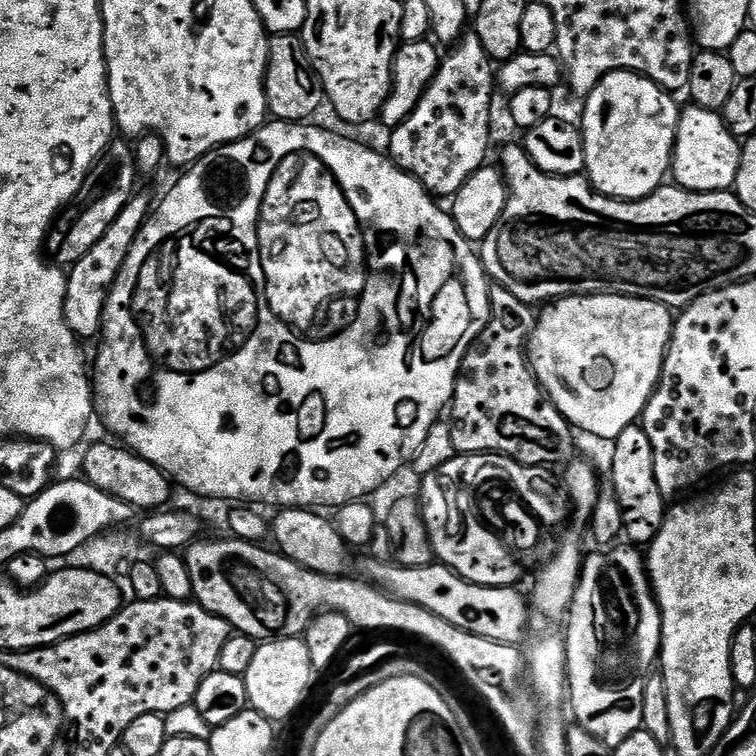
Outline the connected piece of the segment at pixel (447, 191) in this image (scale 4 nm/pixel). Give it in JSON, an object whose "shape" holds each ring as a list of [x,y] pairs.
{"shape":[[[465,34],[456,41],[452,52],[443,57],[440,61],[440,69],[436,71],[436,77],[430,82],[430,86],[426,90],[426,94],[418,102],[418,106],[410,113],[410,115],[401,122],[397,128],[391,129],[390,136],[392,141],[389,142],[387,151],[390,158],[403,172],[409,172],[410,175],[420,183],[426,191],[432,193],[433,197],[451,198],[456,195],[457,190],[466,182],[466,178],[470,178],[470,174],[477,172],[479,168],[485,167],[488,156],[488,135],[492,132],[492,88],[494,92],[494,61],[486,54],[486,50],[482,46],[482,42],[475,34]]]}

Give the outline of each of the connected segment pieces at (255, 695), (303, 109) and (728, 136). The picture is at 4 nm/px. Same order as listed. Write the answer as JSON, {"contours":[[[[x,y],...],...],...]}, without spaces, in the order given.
{"contours":[[[[277,638],[265,640],[257,647],[254,662],[246,670],[246,694],[249,705],[262,713],[267,720],[279,722],[292,716],[300,708],[300,703],[308,696],[314,669],[310,662],[310,650],[300,638]]],[[[276,34],[268,41],[268,69],[264,75],[268,111],[277,120],[308,122],[325,103],[324,86],[314,70],[303,39],[296,34]]],[[[688,106],[681,111],[673,150],[671,179],[691,192],[727,192],[735,185],[741,141],[724,125],[720,112]]]]}

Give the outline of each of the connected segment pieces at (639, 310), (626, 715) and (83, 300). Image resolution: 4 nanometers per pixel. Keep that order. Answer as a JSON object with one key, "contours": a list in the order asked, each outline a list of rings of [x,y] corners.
{"contours":[[[[564,296],[551,301],[536,317],[536,328],[528,338],[526,355],[541,388],[552,405],[573,429],[614,442],[622,430],[643,417],[652,391],[660,380],[668,343],[672,340],[673,309],[637,296]]],[[[620,547],[596,550],[600,552],[583,561],[572,605],[568,607],[568,632],[564,639],[568,654],[566,692],[570,704],[572,700],[575,723],[581,724],[594,734],[594,738],[598,738],[598,742],[613,750],[622,746],[630,734],[643,729],[642,690],[646,690],[646,682],[660,659],[660,606],[648,578],[645,557],[639,547]]],[[[133,195],[132,199],[126,202],[122,214],[118,214],[118,218],[110,222],[110,230],[106,230],[106,234],[102,234],[102,238],[98,238],[98,242],[91,248],[90,254],[78,258],[78,262],[71,265],[67,273],[64,317],[72,333],[81,341],[99,337],[108,295],[112,292],[114,282],[130,254],[130,246],[134,246],[134,238],[138,238],[144,221],[150,215],[150,204],[148,208],[147,198],[140,195]]]]}

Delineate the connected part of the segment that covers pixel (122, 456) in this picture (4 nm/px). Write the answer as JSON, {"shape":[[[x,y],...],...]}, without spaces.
{"shape":[[[116,442],[89,443],[82,476],[89,484],[98,486],[98,490],[132,505],[137,510],[163,509],[171,501],[174,491],[173,481],[165,476],[161,468],[155,468],[153,464]]]}

